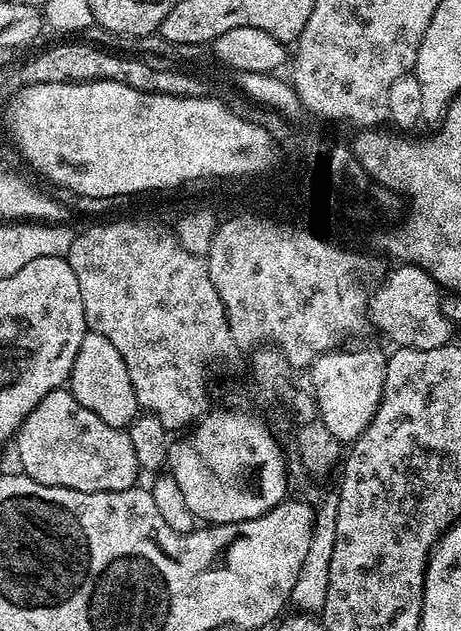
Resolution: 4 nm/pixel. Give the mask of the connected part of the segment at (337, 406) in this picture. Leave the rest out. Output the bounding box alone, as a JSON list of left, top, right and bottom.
[309,347,388,442]

